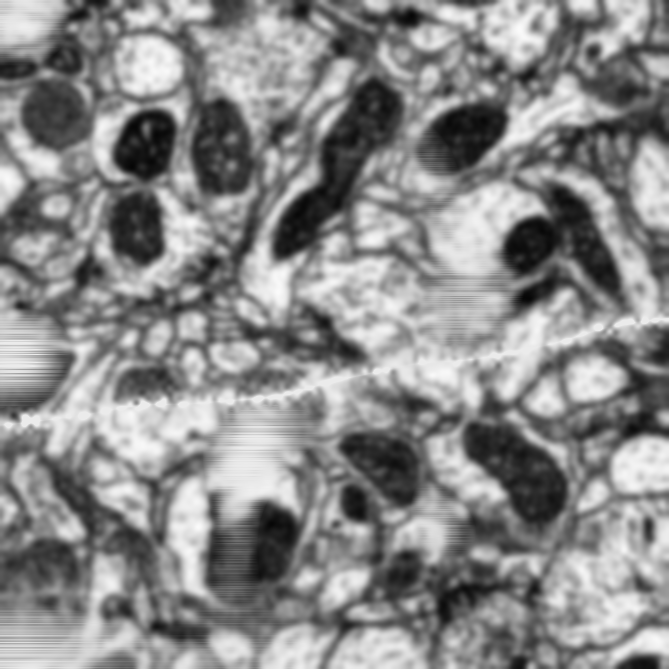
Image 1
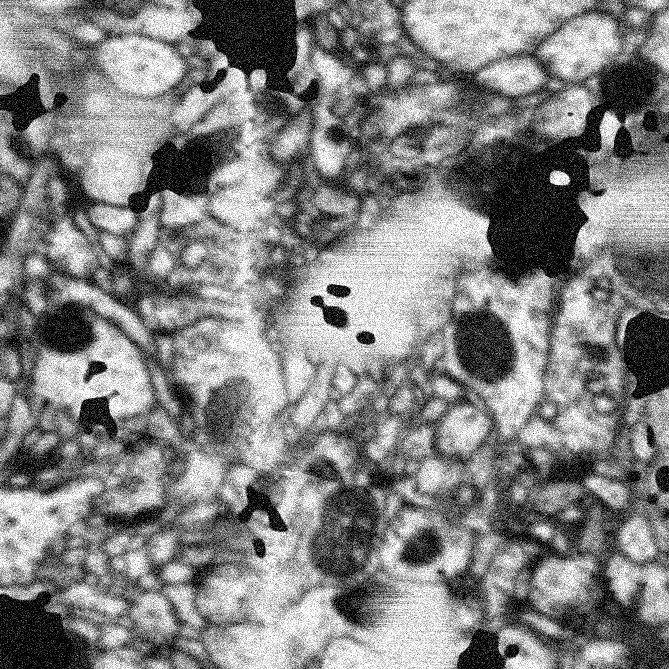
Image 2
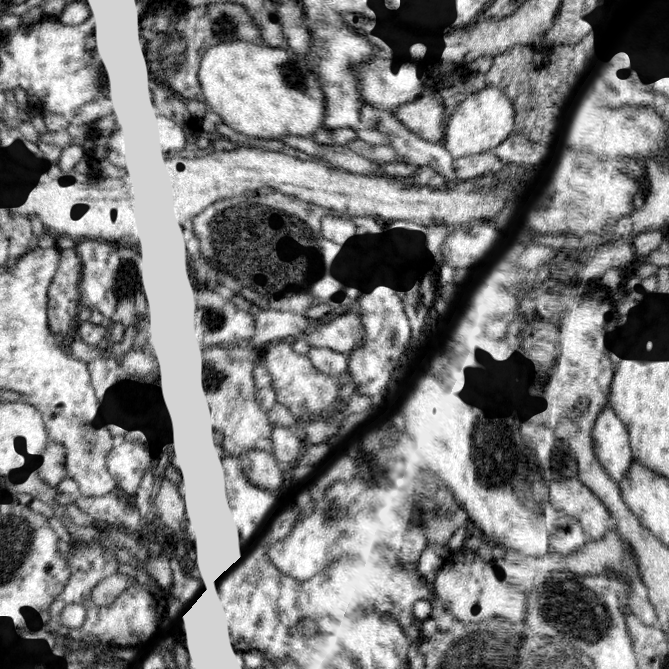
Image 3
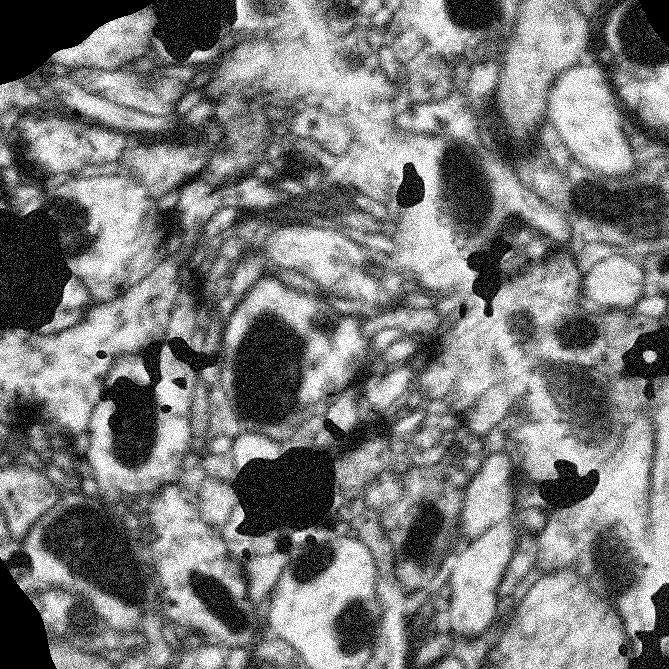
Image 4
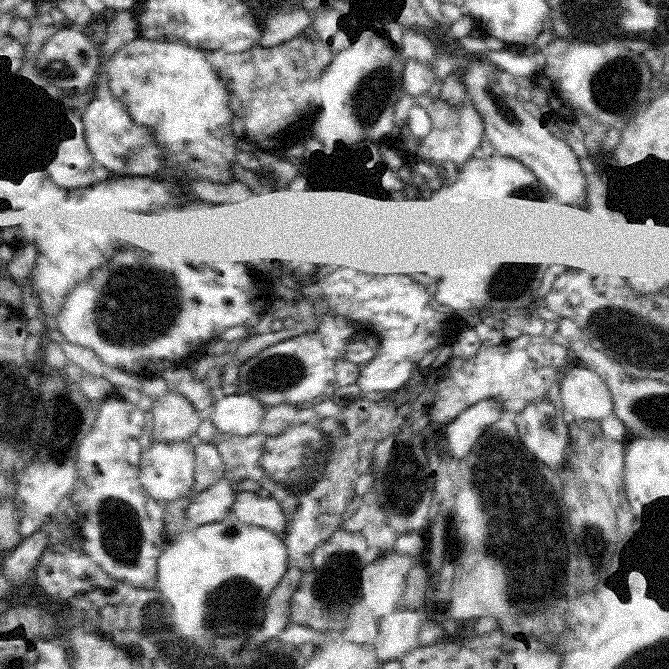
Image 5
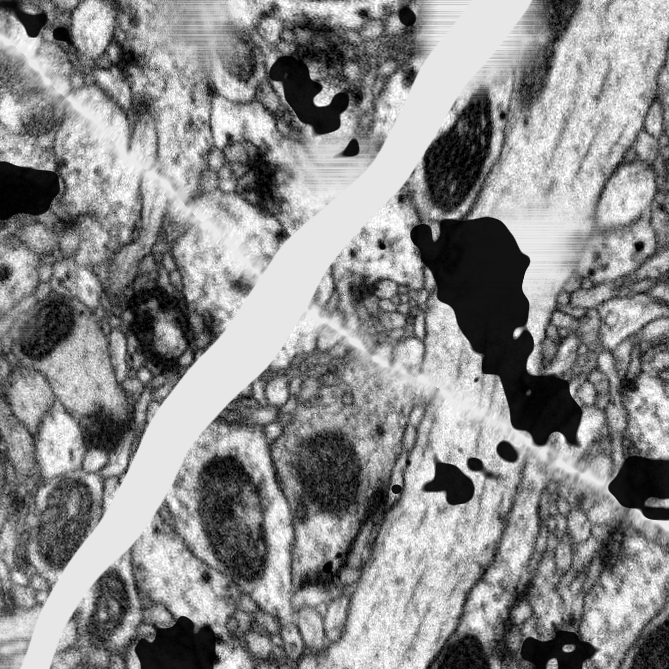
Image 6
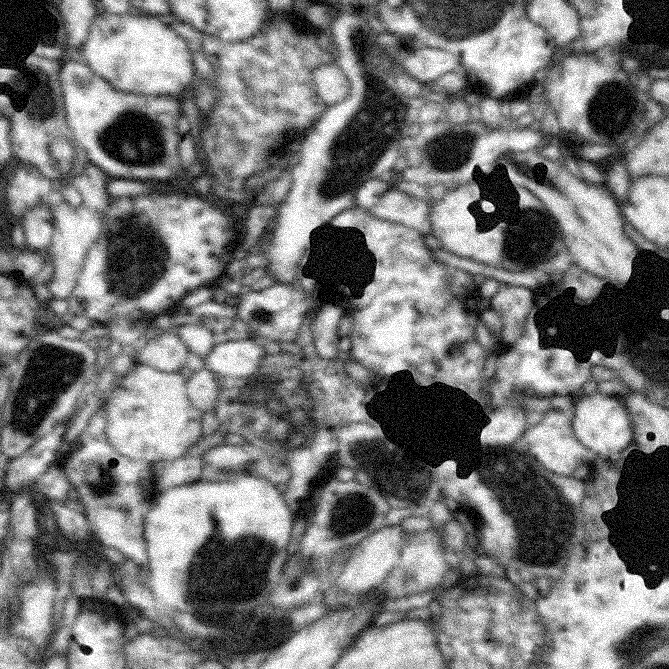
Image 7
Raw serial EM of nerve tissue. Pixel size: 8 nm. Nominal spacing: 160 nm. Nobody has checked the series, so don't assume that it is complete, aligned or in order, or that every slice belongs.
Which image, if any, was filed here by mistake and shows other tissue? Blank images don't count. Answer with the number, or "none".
6

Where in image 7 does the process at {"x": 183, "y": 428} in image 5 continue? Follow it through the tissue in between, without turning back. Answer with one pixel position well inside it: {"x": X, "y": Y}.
{"x": 166, "y": 353}

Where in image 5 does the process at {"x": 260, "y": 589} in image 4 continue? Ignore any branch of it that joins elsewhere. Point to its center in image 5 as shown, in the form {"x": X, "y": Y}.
{"x": 213, "y": 506}

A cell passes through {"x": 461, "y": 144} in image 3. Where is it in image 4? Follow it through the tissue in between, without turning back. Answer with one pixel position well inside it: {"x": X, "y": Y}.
{"x": 612, "y": 280}

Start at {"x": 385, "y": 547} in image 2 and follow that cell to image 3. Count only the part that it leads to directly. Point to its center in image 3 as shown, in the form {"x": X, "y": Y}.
{"x": 129, "y": 461}

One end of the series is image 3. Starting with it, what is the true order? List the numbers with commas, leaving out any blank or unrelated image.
3, 2, 1, 7, 5, 4

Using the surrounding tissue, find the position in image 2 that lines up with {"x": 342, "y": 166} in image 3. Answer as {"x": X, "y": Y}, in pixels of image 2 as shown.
{"x": 141, "y": 328}

